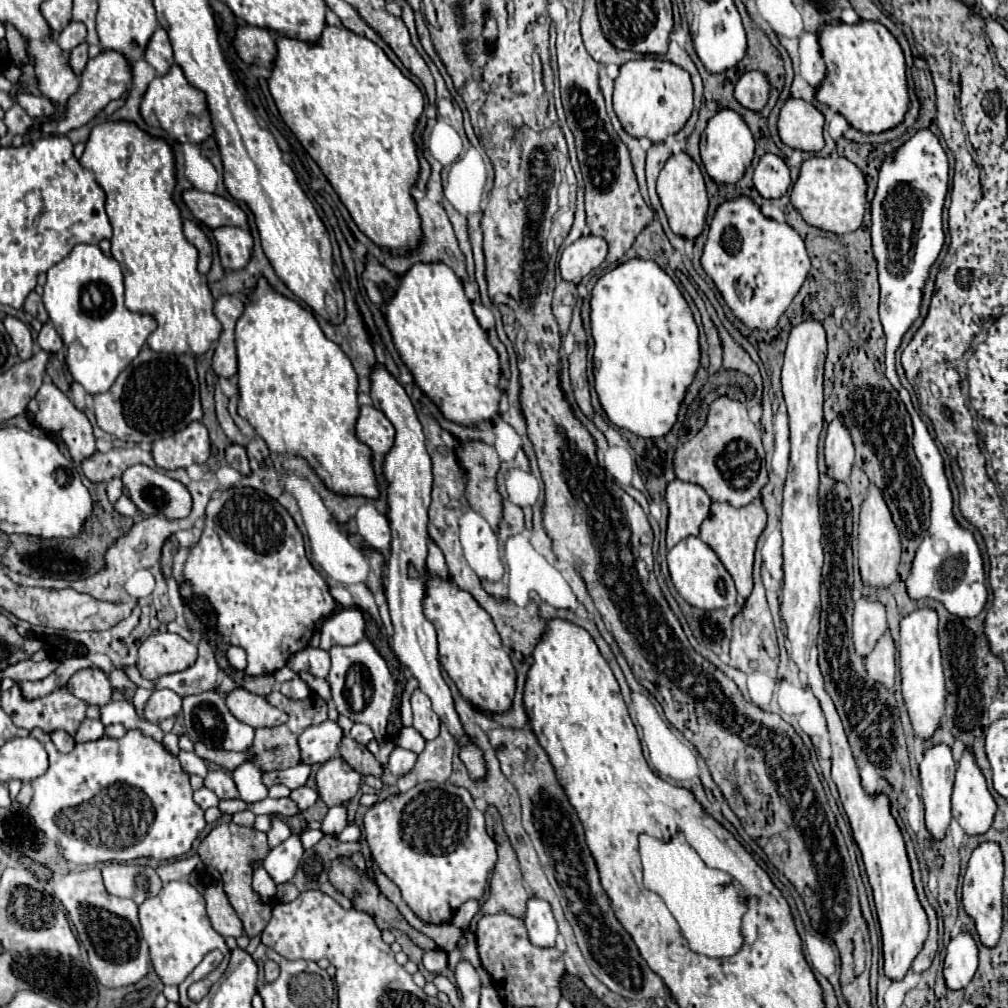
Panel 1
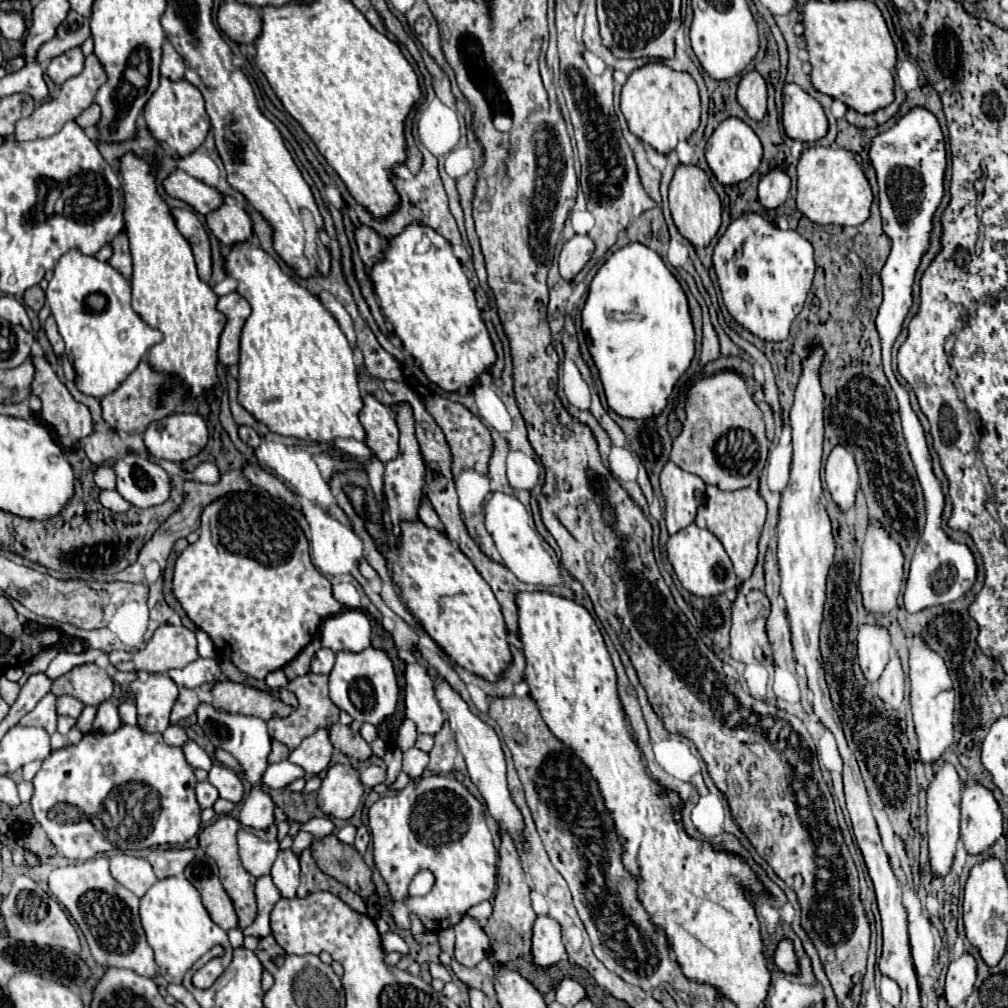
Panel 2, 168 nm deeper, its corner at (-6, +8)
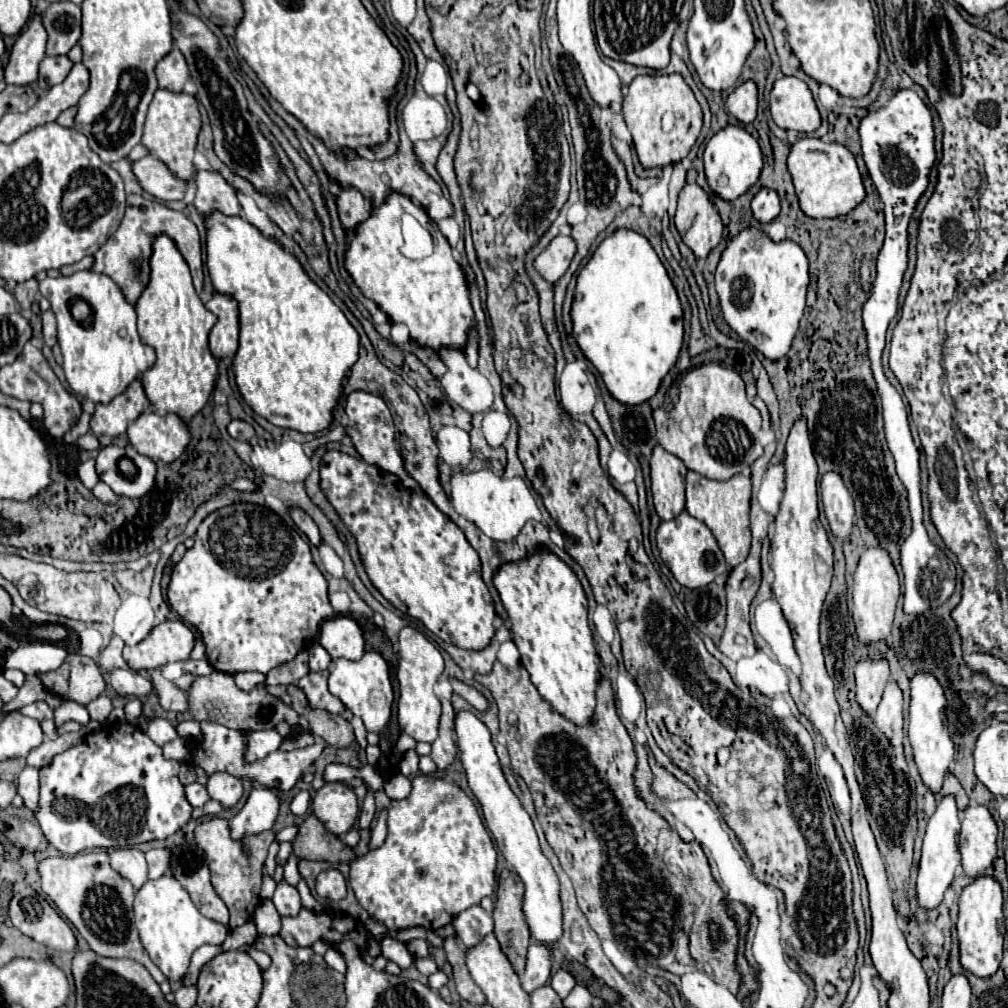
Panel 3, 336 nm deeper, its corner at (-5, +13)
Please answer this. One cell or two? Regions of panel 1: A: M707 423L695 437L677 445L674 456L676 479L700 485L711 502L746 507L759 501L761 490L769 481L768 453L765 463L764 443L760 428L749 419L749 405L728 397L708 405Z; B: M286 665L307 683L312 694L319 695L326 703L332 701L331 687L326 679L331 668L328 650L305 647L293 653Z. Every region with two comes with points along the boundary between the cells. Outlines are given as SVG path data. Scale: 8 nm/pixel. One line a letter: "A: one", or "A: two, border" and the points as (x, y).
A: one
B: two, border (298, 674), (301, 670), (306, 670), (315, 676), (325, 678)

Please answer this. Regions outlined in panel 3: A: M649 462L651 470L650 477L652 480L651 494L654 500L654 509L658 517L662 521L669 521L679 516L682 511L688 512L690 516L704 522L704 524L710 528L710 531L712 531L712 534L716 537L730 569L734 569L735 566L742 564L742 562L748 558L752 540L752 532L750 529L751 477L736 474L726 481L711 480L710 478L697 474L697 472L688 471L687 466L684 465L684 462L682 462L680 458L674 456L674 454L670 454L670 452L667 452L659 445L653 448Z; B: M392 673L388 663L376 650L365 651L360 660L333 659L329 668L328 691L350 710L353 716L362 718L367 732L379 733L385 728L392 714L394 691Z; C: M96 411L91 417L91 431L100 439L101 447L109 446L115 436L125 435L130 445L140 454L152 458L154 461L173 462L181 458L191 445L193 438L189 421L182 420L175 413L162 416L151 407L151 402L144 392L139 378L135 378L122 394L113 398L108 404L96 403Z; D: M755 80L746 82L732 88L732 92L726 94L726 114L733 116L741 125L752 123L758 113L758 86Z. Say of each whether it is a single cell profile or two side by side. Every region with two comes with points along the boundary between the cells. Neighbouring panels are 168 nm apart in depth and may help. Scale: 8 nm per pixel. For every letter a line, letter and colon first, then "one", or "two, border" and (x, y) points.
A: two, border (688, 471), (684, 483), (685, 510)
B: one
C: two, border (151, 408), (145, 410), (126, 428), (125, 435)
D: one

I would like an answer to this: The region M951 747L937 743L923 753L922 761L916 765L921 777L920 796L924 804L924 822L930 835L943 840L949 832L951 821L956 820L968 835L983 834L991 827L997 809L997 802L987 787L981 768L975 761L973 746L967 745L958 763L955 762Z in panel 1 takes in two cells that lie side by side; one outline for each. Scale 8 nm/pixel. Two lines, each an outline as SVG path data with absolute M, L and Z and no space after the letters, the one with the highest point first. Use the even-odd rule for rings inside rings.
M937 743L929 747L923 753L922 761L916 765L921 777L918 775L920 783L920 796L924 804L924 822L930 835L937 840L943 840L949 832L952 818L952 789L956 775L956 762L951 753L951 747L945 743Z
M967 745L958 763L956 763L956 775L952 789L952 818L968 835L983 834L991 827L997 809L997 802L987 787L987 781L981 768L975 761L973 746Z

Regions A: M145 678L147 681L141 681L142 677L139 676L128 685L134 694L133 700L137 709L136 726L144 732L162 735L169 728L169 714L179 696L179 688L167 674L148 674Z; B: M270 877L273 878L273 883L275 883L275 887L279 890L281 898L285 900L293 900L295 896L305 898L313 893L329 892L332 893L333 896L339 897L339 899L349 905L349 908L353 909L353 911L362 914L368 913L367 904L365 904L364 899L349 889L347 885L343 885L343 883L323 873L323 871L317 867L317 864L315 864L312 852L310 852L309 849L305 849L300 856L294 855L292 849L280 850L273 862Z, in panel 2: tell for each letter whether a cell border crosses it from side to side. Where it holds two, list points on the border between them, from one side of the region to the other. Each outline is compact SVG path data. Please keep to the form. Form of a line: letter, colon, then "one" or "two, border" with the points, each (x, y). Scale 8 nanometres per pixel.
A: one
B: two, border (298, 856), (299, 883), (296, 888), (296, 895)

